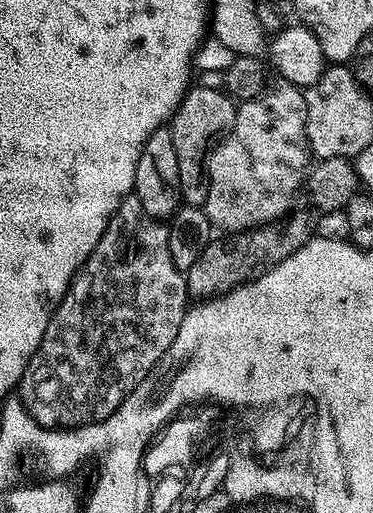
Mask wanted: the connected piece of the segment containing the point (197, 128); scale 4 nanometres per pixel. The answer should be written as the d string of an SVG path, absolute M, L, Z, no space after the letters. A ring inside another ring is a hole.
M194 86L187 91L180 106L169 121L172 143L179 159L178 191L181 199L191 208L202 208L208 198L206 185L206 158L212 142L230 131L234 125L236 104L222 88Z

